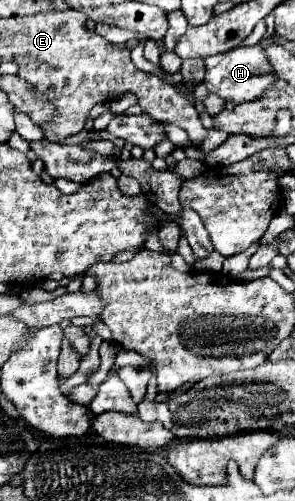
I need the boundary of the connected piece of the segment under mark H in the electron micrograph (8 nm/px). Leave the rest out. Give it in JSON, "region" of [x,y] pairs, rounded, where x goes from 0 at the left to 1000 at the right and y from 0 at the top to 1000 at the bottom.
{"region":[[[881,88],[868,92],[814,92],[800,104],[766,104],[759,112],[719,112],[698,120],[698,176],[725,188],[739,188],[759,200],[807,204],[854,204],[888,196],[888,188],[936,164],[922,156],[922,132],[908,128],[902,104]]]}

